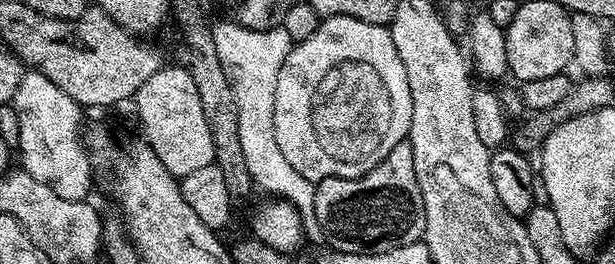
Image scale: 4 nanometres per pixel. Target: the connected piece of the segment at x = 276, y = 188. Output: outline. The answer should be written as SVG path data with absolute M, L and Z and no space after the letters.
M242 24L212 25L215 50L219 52L219 62L229 79L233 91L233 101L239 114L239 143L243 146L243 158L247 161L247 170L251 174L254 185L261 188L270 197L285 200L297 208L301 215L301 225L305 228L306 237L318 235L317 219L313 213L317 189L314 181L303 178L295 170L291 170L291 162L279 154L279 146L275 142L275 82L279 82L279 70L283 70L283 62L293 49L295 41L280 26L256 32L244 28Z

